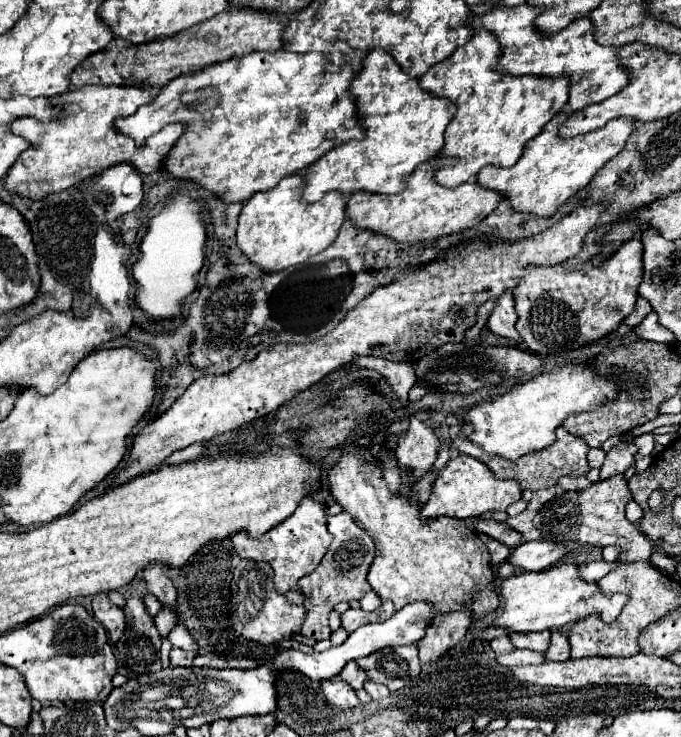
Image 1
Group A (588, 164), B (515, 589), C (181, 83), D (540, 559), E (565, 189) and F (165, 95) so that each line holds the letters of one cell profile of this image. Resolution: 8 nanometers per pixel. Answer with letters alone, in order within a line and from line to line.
A E
B
C F
D

